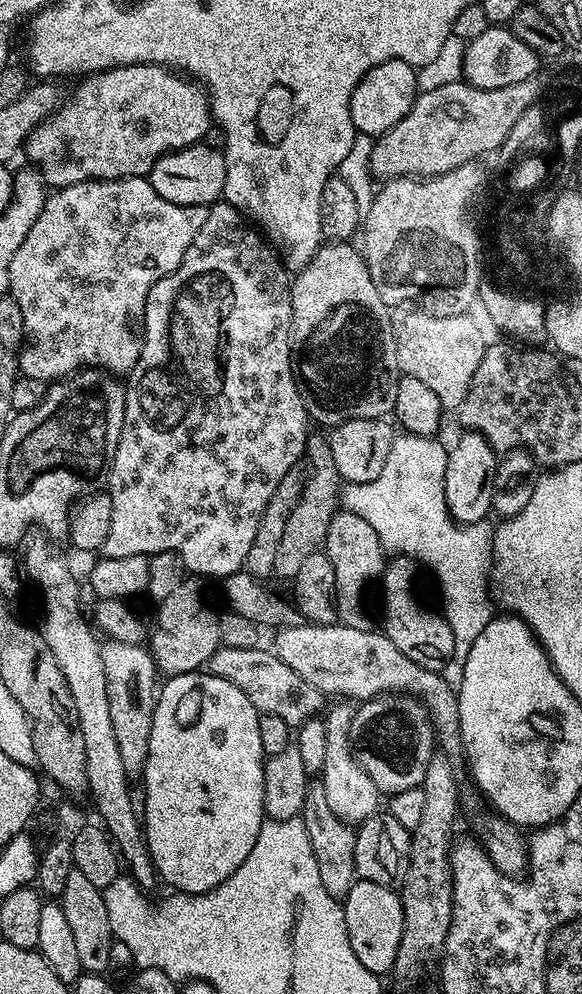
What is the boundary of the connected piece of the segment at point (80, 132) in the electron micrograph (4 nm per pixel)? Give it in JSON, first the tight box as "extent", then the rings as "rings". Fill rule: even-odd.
{"extent":[22,64,214,189],"rings":[[[127,64],[121,68],[110,68],[107,72],[97,72],[81,79],[81,83],[76,88],[76,93],[72,97],[65,99],[60,107],[33,130],[24,141],[22,149],[23,155],[28,155],[33,165],[38,169],[41,176],[44,177],[45,185],[53,189],[65,188],[78,182],[87,180],[121,180],[127,176],[147,177],[148,171],[162,158],[167,152],[177,152],[180,148],[188,148],[192,144],[199,144],[204,139],[206,130],[214,123],[212,118],[212,106],[208,103],[207,91],[197,81],[189,78],[162,64]]]}

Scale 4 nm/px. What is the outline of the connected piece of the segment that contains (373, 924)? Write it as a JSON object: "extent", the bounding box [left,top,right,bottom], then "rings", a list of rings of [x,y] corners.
{"extent":[342,879,403,977],"rings":[[[357,879],[350,891],[344,895],[342,903],[346,918],[346,934],[350,938],[350,946],[354,946],[354,958],[358,958],[358,962],[362,962],[362,966],[366,966],[366,970],[370,970],[375,976],[383,977],[391,973],[398,958],[398,942],[402,941],[403,932],[403,906],[399,895],[391,888],[378,886],[378,882]]]}

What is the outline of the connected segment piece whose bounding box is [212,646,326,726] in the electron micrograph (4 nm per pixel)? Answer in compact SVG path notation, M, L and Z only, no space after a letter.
M222 646L212 655L212 659L224 660L224 675L222 678L226 678L226 682L238 686L238 690L246 692L250 702L254 702L257 712L261 714L274 714L278 718L282 718L282 722L293 726L299 726L313 719L319 713L316 711L320 707L322 707L321 709L325 707L325 693L315 689L310 682L304 681L286 662L280 660L272 650L264 651L263 647L242 650L241 648L225 648Z

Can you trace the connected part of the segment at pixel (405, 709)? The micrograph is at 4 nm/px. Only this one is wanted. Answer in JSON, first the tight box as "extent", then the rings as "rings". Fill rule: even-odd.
{"extent":[348,694,434,794],"rings":[[[385,694],[383,696],[365,699],[361,704],[364,705],[362,705],[361,708],[357,707],[355,711],[353,711],[352,725],[348,731],[348,738],[352,741],[353,745],[358,746],[355,749],[356,761],[360,763],[362,770],[366,774],[370,774],[370,778],[373,780],[374,786],[378,786],[378,790],[381,794],[391,794],[393,792],[401,792],[402,790],[410,790],[411,788],[421,787],[423,776],[426,774],[427,764],[430,762],[434,753],[434,721],[432,717],[429,716],[428,709],[411,694]]]}

